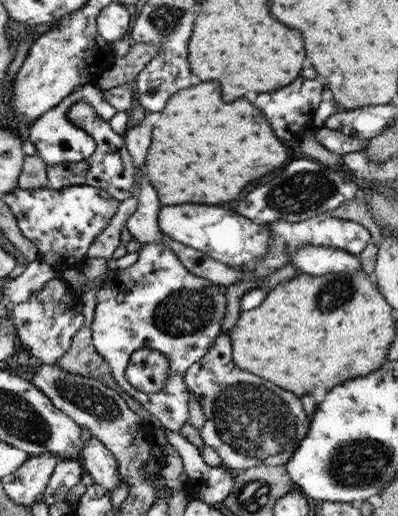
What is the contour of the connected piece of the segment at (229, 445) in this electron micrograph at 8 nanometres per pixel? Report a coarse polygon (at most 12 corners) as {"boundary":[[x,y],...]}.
{"boundary":[[230,331],[185,370],[202,440],[237,473],[284,466],[311,417],[235,366]]}

